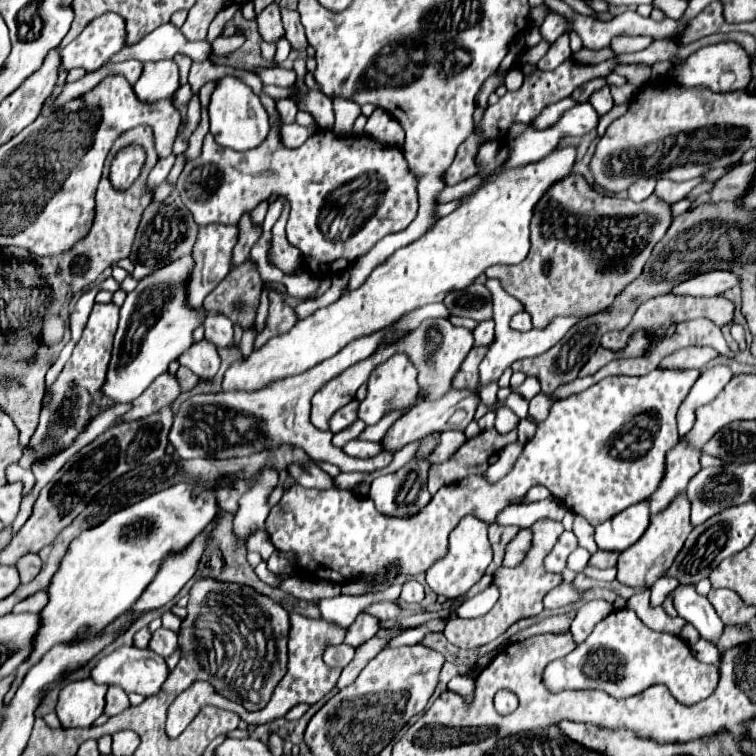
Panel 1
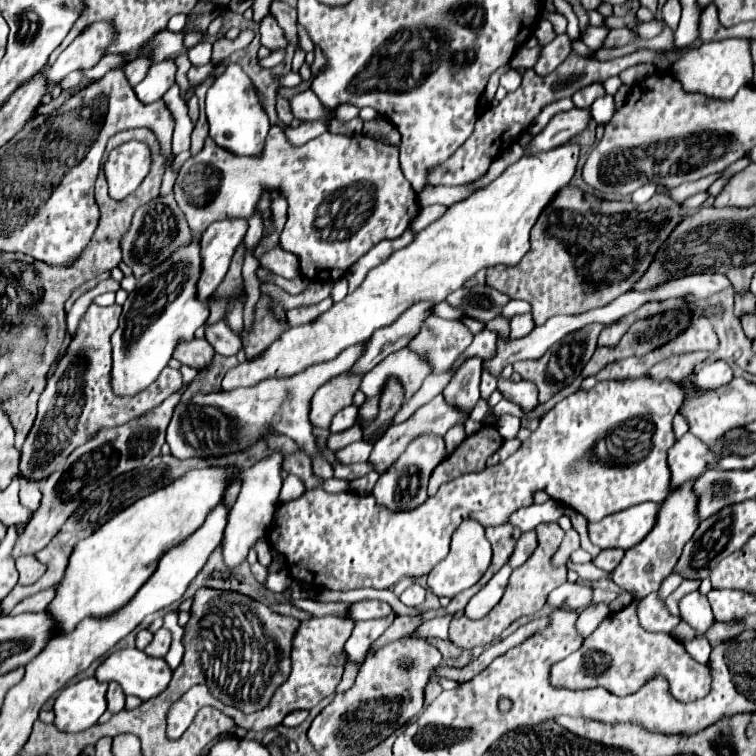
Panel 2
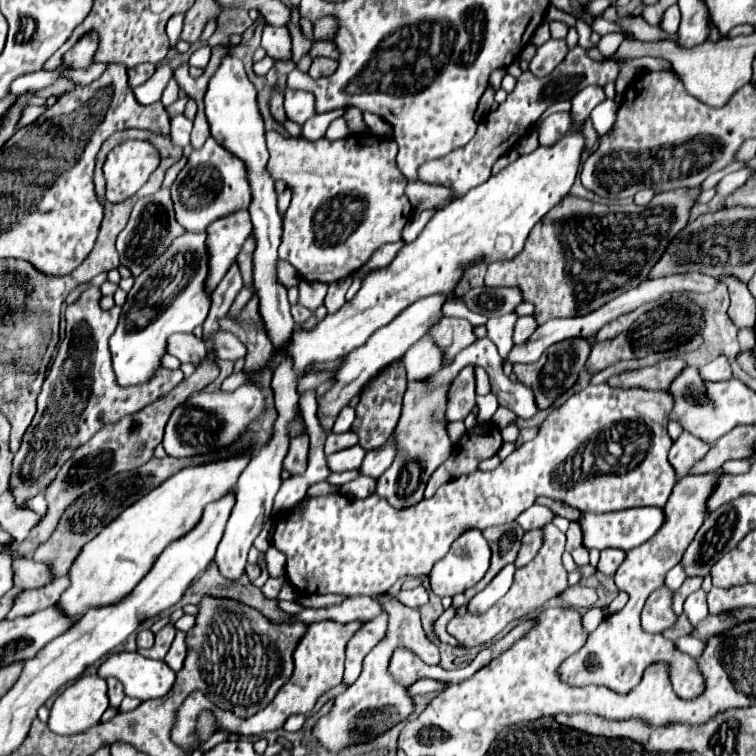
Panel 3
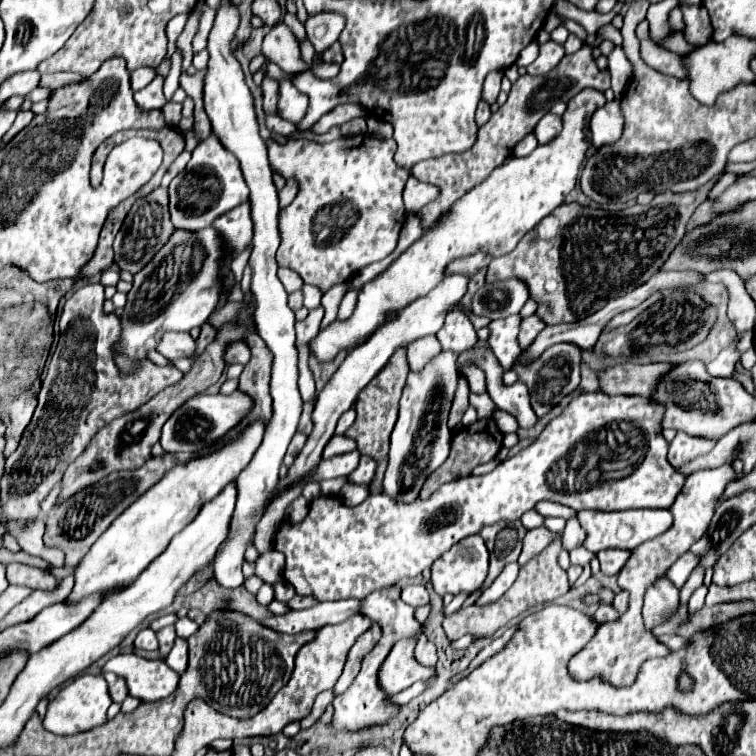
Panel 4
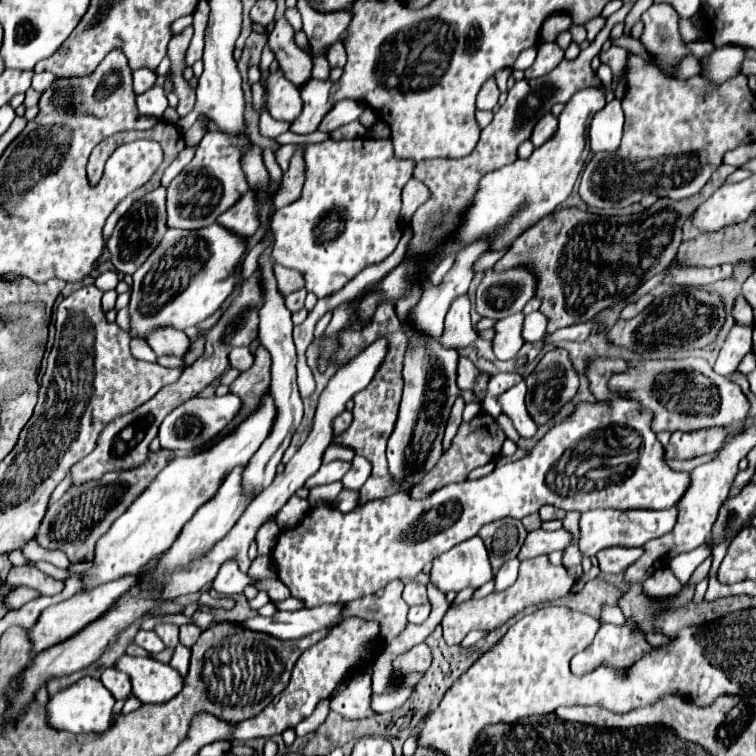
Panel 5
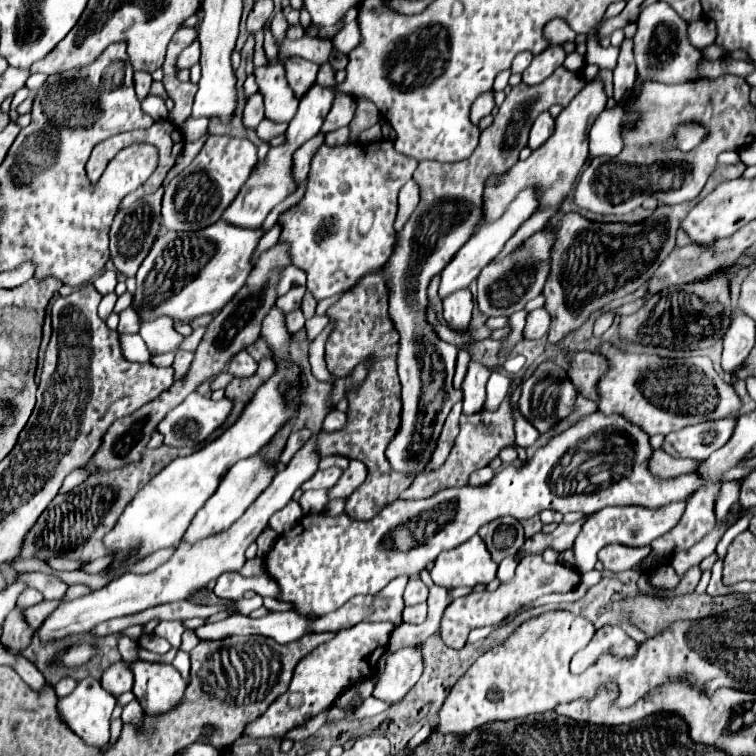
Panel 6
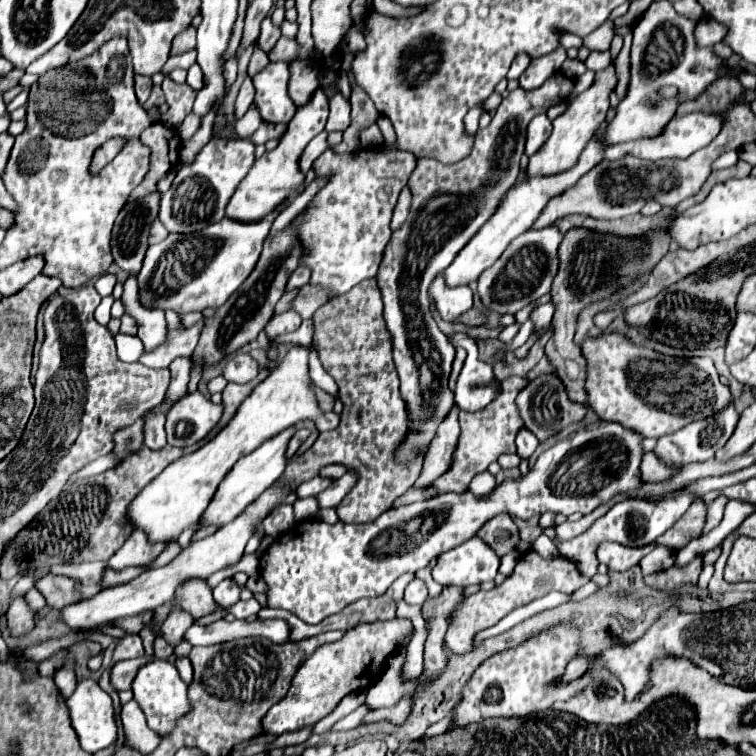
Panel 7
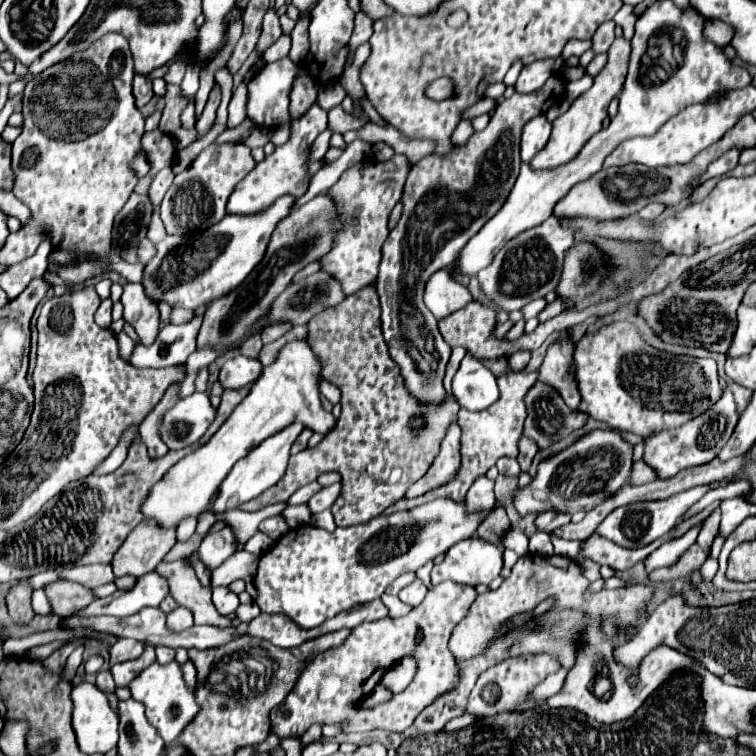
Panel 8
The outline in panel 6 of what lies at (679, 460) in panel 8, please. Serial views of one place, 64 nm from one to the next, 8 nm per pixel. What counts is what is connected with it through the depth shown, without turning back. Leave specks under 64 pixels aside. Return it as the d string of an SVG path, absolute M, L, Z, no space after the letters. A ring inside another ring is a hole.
M716 420L682 428L678 432L668 434L662 448L674 458L706 460L716 448L724 446L730 440L734 426L736 420Z

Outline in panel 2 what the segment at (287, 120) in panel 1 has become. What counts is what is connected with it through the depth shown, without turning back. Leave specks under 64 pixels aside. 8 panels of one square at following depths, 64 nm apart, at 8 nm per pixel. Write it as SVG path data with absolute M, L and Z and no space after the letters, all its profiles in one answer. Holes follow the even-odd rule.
M278 98L276 102L276 112L278 112L278 118L288 126L292 120L294 120L294 114L290 110L290 102L286 98Z

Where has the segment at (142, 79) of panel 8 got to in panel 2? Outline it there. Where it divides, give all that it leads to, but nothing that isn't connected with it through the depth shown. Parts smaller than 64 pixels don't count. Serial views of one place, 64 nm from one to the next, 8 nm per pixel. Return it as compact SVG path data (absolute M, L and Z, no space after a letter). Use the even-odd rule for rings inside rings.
M136 58L136 60L130 60L130 62L122 64L120 68L124 70L124 74L126 74L126 78L128 78L130 86L136 86L136 84L138 84L138 82L140 82L140 80L146 76L148 66L150 66L150 62L148 62L148 60Z

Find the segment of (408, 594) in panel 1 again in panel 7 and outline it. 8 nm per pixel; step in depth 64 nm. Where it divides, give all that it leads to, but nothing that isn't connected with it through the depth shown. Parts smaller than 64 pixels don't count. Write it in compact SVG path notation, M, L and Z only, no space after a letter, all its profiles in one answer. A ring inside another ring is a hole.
M414 578L408 586L406 586L406 592L404 592L404 602L408 604L424 604L428 598L428 588L422 580Z

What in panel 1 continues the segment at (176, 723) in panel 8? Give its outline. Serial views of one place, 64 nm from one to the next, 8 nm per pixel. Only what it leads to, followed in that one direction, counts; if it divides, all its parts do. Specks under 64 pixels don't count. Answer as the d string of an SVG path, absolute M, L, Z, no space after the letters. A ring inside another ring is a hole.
M120 646L120 648L116 648L108 656L100 658L100 662L90 672L90 678L94 682L98 682L98 684L120 686L128 694L138 692L142 696L150 696L150 694L158 692L158 688L166 680L166 676L168 676L168 666L166 666L164 658L158 656L156 652L152 652L150 648L136 648L136 646Z

